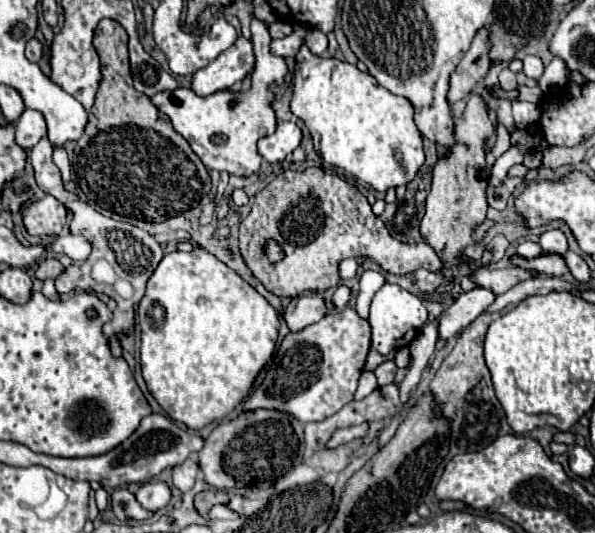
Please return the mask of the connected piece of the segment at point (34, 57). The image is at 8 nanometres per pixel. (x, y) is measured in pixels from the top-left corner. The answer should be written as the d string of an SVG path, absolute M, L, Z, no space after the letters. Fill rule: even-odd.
M31 38L27 42L27 48L25 48L25 56L31 60L31 62L39 62L41 56L43 56L43 46L37 38Z

